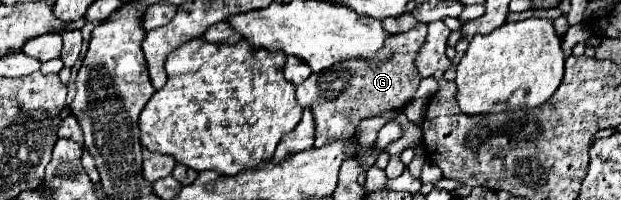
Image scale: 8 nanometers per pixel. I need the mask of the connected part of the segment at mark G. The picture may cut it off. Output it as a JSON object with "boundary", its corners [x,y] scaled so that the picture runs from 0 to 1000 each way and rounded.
{"boundary":[[[673,115],[663,155],[628,175],[622,245],[615,245],[615,305],[554,305],[525,345],[525,365],[502,365],[490,415],[480,425],[477,485],[486,535],[499,535],[509,595],[509,705],[506,735],[528,715],[531,695],[570,685],[573,635],[583,595],[615,575],[618,555],[647,545],[673,445],[676,385],[667,345],[667,285],[673,235],[686,195],[686,115]]]}

